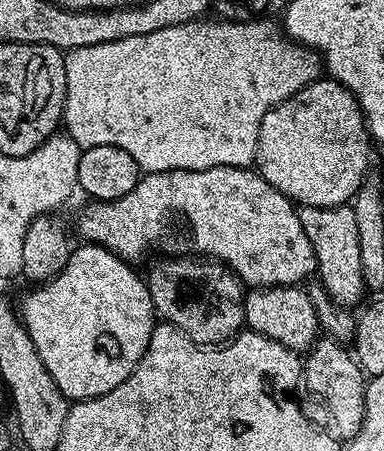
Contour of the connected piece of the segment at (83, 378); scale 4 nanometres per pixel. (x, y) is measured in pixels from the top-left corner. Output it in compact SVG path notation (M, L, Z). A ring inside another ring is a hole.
M97 243L75 246L68 265L45 285L35 286L20 303L20 318L26 327L44 369L56 381L60 393L67 400L95 399L120 385L140 365L140 357L148 349L152 329L156 325L156 312L145 278L137 275L135 268L125 259L114 255Z

